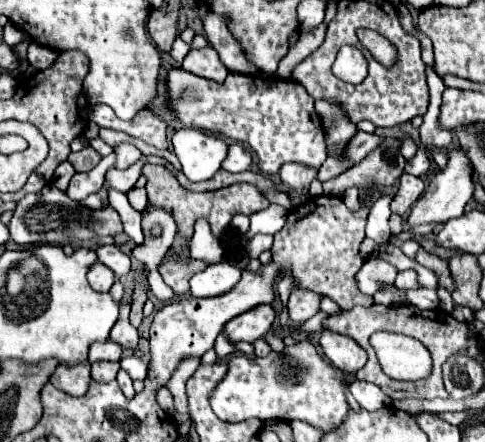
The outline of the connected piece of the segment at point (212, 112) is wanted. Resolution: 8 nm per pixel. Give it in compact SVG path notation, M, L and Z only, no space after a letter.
M183 67L167 71L167 105L175 117L185 127L249 145L257 153L257 165L263 175L277 175L285 163L301 163L319 171L327 153L321 119L317 117L313 103L315 99L307 89L293 79L229 73L219 85L217 81L207 81Z

